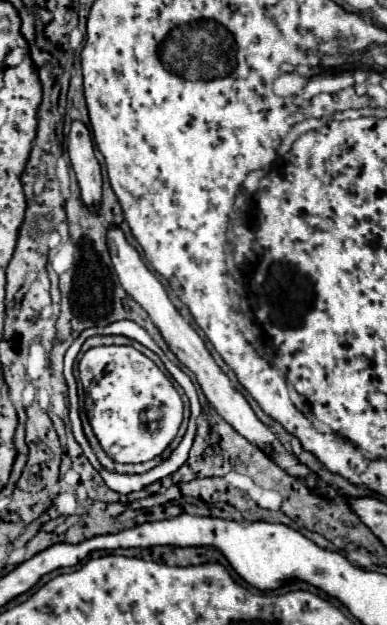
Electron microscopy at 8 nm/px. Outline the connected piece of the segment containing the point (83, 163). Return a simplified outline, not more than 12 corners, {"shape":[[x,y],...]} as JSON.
{"shape":[[72,122],[68,154],[82,200],[94,210],[102,196],[100,164],[90,130]]}

